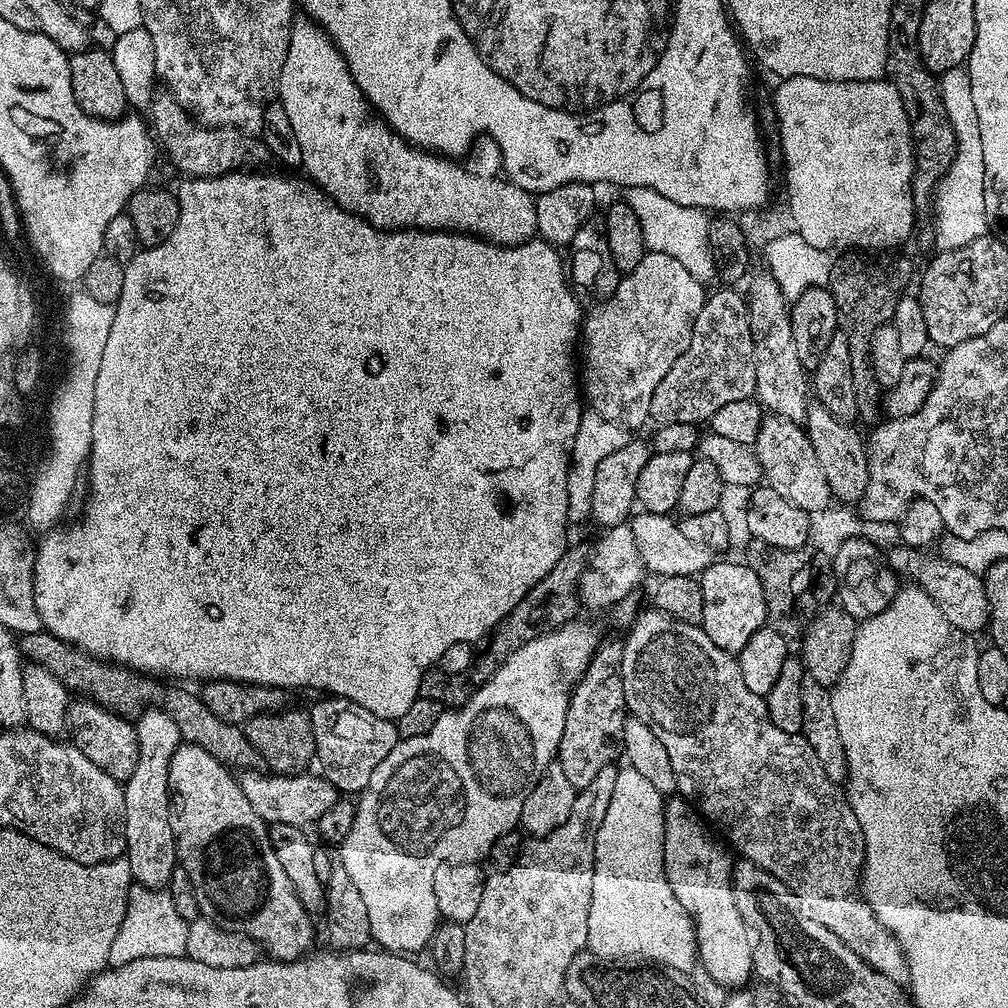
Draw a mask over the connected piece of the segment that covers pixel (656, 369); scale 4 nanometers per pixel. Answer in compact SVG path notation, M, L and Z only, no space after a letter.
M647 251L638 266L634 270L623 273L618 282L618 286L614 290L614 294L607 300L599 301L595 305L596 308L592 313L587 313L586 319L582 324L582 356L584 352L585 360L582 360L582 392L590 403L591 411L602 414L602 418L610 418L610 422L618 422L618 426L635 430L640 428L644 423L650 420L650 398L654 398L654 390L658 390L658 382L662 382L662 378L666 378L666 373L670 371L670 366L674 366L674 362L678 362L678 358L686 350L686 346L690 346L690 338L694 330L694 322L698 318L698 314L702 310L706 299L705 285L694 278L694 274L690 274L690 270L686 270L686 266L682 266L682 262L678 262L678 258L670 258L670 254L662 254L661 252Z

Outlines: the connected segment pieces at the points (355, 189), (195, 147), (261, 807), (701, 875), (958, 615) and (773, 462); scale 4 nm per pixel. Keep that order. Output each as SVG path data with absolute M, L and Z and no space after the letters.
M307 18L297 19L292 25L286 62L280 75L278 102L294 125L294 134L298 134L303 175L338 207L361 216L367 224L385 230L422 228L467 232L469 236L505 246L525 244L537 235L538 214L533 193L522 190L503 175L483 176L480 172L471 172L466 165L460 164L464 162L423 151L403 140L380 119L361 94L335 44Z
M156 94L149 106L147 115L150 119L150 128L154 133L154 140L157 145L164 147L164 152L168 155L168 160L183 175L188 178L201 180L212 176L225 176L228 172L237 170L248 170L253 166L268 166L273 163L270 150L264 144L263 139L253 138L247 132L239 132L236 128L210 128L207 124L201 124L194 119L188 111L178 103L176 99L167 94Z
M267 771L239 773L238 779L242 794L254 806L254 810L269 825L289 824L295 828L315 825L334 806L338 799L338 789L331 780L320 776L308 776L309 774L297 774L294 776L277 776Z
M676 794L665 803L664 869L666 878L670 882L670 890L674 890L674 898L682 902L682 910L686 910L686 914L692 920L696 931L696 955L699 967L704 968L706 974L710 974L710 978L721 982L753 979L754 946L752 934L742 914L738 914L736 892L732 889L734 864L733 861L728 861L728 856L724 853L725 845L719 839L716 841L708 833L707 827L709 828L709 825L702 819L701 813L685 797Z
M899 546L886 556L887 563L893 572L903 574L909 572L916 578L915 583L923 588L924 592L938 602L942 614L953 626L965 634L980 632L989 627L988 619L988 595L981 573L971 572L957 564L949 564L947 559L919 560L919 555L913 554L907 547Z
M775 414L765 415L758 430L754 451L760 463L763 483L769 488L778 490L778 494L794 502L794 506L810 513L827 508L833 503L833 492L819 465L810 438L797 421Z

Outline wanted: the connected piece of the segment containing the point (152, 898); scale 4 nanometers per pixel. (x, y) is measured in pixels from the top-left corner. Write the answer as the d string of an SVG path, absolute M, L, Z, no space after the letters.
M133 883L132 889L128 892L124 917L114 934L114 942L110 945L108 964L125 964L138 958L183 956L187 950L188 926L189 923L178 914L168 890L147 888L145 885Z

